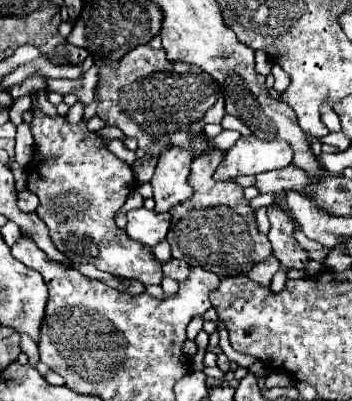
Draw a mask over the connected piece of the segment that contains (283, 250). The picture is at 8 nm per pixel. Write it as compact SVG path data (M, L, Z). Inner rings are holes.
M276 204L268 208L268 218L272 222L268 238L272 242L274 256L286 268L304 270L306 264L310 262L310 258L308 258L308 252L304 248L300 248L294 238L294 220Z

